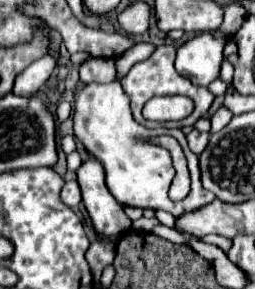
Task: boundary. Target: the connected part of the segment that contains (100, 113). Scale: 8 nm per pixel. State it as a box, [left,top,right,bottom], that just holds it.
[73,83,215,215]

